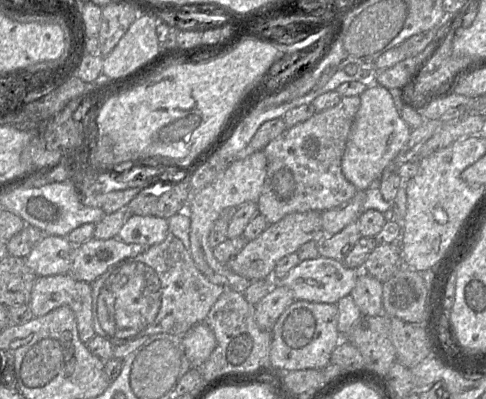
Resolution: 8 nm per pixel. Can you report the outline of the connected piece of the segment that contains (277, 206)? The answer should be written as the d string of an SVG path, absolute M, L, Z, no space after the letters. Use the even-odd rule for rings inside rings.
M360 96L342 97L332 108L317 112L307 121L296 124L270 141L263 149L267 159L266 178L257 201L258 213L265 216L269 224L281 220L293 212L310 210L325 211L350 200L358 191L342 173L342 156L355 115L360 107Z

